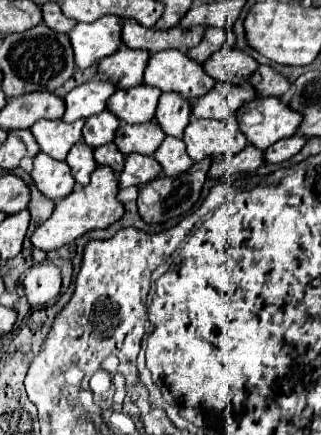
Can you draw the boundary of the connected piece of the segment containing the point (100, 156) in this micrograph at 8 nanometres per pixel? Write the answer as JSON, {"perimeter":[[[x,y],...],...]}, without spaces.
{"perimeter":[[[112,142],[94,150],[94,160],[100,166],[110,166],[116,176],[122,172],[122,166],[124,166],[124,154],[118,154],[118,148]]]}

